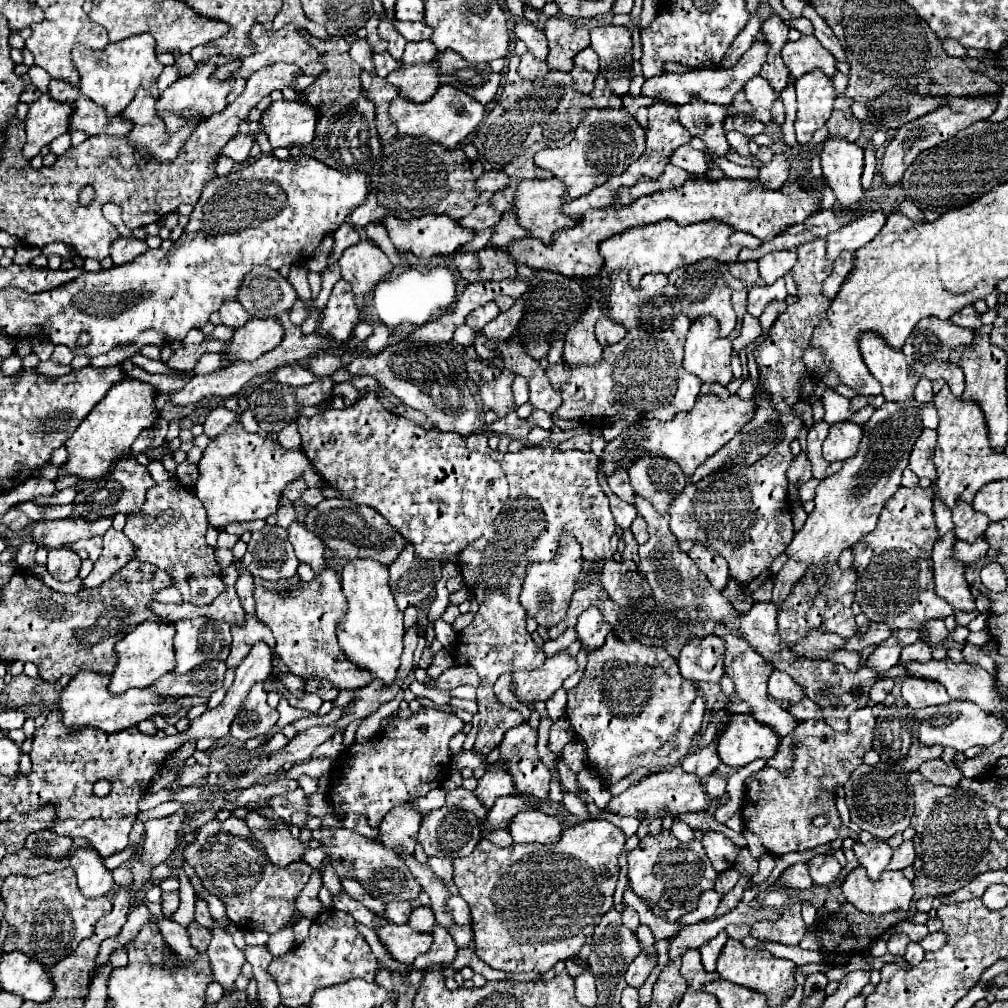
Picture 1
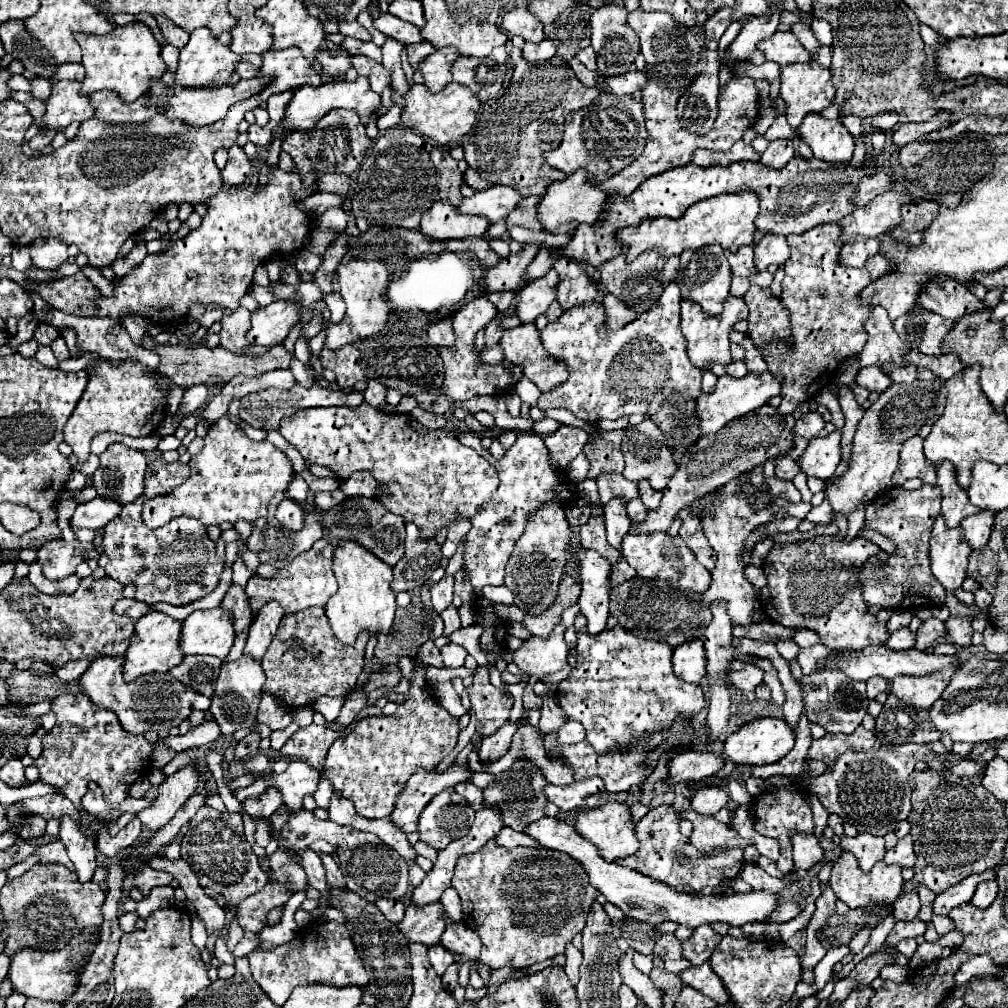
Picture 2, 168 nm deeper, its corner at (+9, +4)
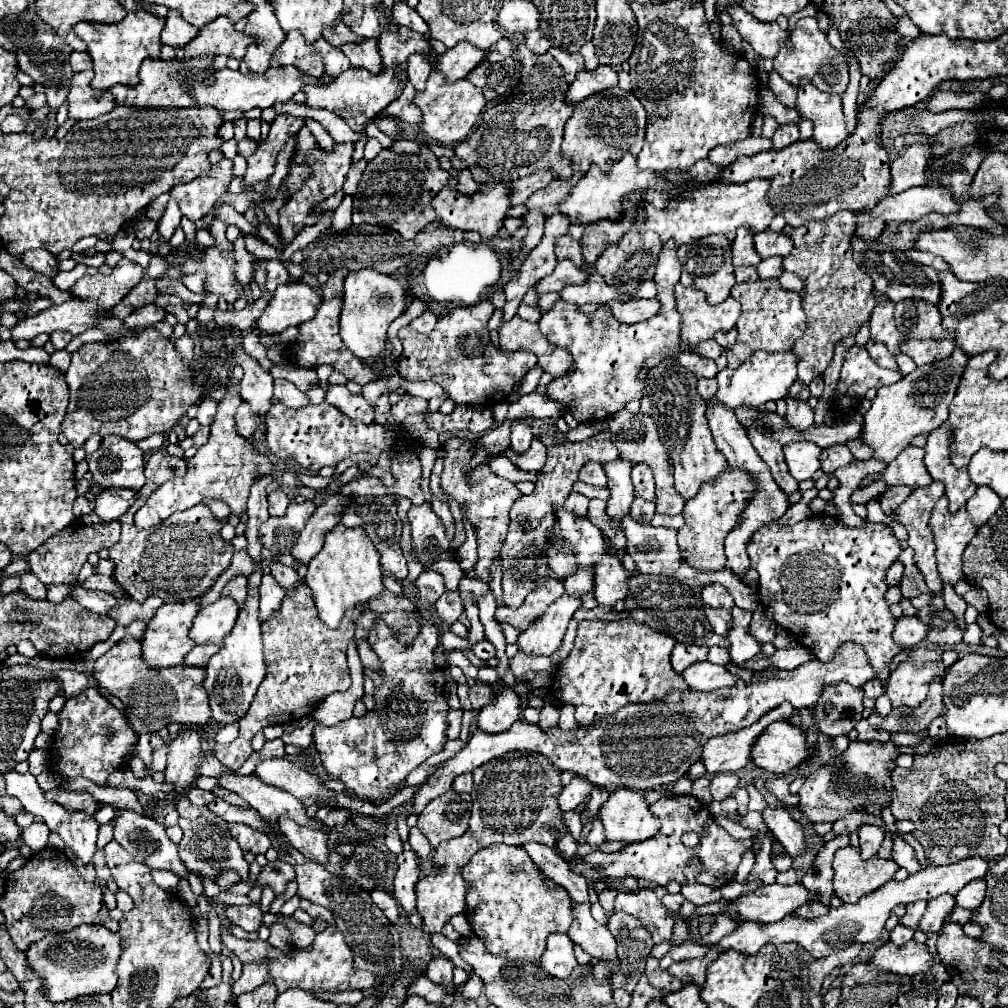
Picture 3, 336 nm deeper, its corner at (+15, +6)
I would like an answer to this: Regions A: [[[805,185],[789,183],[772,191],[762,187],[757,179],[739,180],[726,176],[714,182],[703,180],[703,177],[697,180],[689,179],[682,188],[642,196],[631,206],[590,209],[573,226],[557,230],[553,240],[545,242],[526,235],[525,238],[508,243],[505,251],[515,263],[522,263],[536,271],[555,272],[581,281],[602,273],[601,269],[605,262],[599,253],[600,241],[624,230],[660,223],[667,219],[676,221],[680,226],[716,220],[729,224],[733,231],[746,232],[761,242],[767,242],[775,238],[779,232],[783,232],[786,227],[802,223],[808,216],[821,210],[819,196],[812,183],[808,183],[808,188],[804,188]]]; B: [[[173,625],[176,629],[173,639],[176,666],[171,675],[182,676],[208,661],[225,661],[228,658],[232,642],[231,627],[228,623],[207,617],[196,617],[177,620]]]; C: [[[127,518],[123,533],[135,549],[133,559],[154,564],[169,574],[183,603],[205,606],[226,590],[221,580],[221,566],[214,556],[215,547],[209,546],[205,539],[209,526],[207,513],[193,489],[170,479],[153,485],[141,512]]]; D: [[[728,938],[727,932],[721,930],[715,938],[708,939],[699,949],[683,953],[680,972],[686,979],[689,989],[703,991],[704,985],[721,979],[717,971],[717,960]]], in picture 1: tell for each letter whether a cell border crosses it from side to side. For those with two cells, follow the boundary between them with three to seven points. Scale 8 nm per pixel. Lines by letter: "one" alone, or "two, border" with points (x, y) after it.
A: one
B: one
C: one
D: two, border (699, 949), (702, 966), (707, 971), (716, 971)

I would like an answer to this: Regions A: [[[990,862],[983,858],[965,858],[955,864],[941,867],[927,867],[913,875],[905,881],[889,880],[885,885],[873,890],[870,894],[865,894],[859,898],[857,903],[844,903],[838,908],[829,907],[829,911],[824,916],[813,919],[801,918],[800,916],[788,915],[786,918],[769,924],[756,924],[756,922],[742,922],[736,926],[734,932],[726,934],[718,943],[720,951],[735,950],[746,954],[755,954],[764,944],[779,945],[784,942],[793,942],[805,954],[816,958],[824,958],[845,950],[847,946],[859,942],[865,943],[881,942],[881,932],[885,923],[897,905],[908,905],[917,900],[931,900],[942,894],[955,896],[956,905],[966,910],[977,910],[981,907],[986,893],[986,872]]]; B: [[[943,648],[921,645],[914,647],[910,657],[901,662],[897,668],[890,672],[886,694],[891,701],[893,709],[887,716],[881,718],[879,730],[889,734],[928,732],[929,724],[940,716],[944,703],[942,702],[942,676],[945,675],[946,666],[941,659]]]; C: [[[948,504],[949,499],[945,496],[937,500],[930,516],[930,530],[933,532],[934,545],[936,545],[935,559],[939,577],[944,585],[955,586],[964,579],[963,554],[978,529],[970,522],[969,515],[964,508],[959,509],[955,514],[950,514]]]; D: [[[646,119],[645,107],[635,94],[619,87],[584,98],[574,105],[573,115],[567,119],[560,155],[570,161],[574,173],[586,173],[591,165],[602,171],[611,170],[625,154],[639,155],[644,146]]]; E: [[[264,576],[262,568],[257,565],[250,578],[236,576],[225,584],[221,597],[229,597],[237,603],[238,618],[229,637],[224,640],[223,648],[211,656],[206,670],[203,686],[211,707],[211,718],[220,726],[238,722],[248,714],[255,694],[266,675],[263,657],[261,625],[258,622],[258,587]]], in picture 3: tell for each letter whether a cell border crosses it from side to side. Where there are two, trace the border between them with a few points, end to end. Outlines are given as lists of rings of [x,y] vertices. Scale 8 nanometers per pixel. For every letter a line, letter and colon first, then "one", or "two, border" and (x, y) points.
A: two, border (983, 878), (977, 877), (972, 879), (954, 895)
B: two, border (941, 677), (929, 686), (924, 700), (919, 705), (914, 708), (903, 705), (893, 707)
C: one
D: one
E: two, border (248, 579), (247, 596), (239, 609)

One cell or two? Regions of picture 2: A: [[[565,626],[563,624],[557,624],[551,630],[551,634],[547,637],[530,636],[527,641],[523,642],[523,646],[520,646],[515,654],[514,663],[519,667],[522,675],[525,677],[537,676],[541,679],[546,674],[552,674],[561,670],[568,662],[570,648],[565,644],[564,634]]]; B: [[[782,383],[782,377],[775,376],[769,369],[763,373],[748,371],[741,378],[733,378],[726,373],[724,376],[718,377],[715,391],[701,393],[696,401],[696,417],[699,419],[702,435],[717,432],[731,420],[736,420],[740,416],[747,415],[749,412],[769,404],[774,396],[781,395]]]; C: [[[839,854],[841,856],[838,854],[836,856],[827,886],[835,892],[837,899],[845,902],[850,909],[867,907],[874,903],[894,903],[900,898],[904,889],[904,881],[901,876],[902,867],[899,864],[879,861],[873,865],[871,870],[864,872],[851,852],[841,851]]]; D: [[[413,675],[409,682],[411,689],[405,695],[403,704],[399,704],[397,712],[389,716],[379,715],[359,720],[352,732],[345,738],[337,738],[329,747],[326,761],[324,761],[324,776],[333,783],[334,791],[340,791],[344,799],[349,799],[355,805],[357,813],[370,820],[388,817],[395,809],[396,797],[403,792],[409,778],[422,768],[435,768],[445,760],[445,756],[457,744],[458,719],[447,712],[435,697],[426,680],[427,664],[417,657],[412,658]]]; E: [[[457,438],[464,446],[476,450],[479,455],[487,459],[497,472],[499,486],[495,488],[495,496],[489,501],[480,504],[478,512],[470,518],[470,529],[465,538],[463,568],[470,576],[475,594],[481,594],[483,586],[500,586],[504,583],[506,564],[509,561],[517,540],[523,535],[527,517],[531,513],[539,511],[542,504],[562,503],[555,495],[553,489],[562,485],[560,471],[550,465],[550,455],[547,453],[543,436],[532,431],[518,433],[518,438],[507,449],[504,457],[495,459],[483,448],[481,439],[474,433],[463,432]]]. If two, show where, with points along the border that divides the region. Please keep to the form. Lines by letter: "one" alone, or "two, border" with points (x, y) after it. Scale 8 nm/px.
A: one
B: one
C: one
D: one
E: one

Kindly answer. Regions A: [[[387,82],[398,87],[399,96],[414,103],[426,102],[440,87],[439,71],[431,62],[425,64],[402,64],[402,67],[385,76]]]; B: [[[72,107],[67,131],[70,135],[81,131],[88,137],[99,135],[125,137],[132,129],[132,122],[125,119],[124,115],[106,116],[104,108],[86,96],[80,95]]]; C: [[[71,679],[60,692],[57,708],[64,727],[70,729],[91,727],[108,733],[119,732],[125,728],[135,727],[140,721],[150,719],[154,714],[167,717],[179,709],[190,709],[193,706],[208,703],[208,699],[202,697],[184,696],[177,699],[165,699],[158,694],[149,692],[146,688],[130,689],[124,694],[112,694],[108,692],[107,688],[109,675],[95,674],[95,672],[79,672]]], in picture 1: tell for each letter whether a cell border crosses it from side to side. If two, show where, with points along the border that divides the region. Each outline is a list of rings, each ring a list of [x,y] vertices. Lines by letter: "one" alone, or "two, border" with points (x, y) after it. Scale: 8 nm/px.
A: one
B: one
C: one

